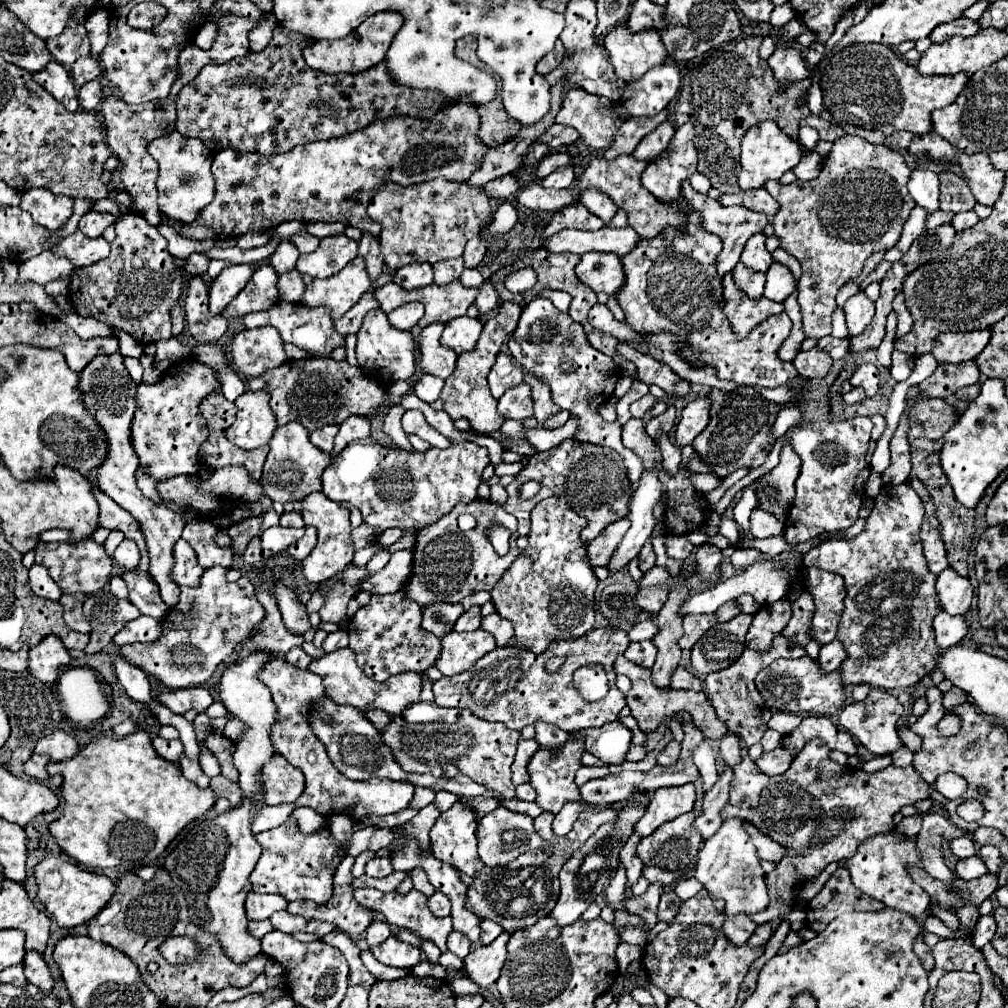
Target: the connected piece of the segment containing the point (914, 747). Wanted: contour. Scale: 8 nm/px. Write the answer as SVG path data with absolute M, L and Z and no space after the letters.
M905 727L905 729L901 729L901 733L899 733L899 737L901 737L901 741L903 741L903 745L911 751L911 753L915 753L915 751L919 751L919 747L921 747L921 737L919 735L915 735L909 727Z

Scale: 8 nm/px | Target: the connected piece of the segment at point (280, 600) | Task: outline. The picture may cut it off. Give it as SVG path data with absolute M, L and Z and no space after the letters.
M277 587L275 597L277 597L277 605L283 615L283 623L285 623L287 631L293 635L303 635L311 627L305 605L287 587Z

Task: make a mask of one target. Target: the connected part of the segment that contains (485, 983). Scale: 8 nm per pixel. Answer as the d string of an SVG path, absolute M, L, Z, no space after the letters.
M501 933L491 945L483 945L481 949L477 947L475 951L471 951L463 963L465 963L465 971L467 977L471 977L479 987L489 987L499 979L499 971L505 963L505 945L509 941L507 933Z

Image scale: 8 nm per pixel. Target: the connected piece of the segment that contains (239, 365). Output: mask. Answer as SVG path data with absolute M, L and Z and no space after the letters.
M273 327L243 329L235 333L227 345L227 355L233 371L245 379L259 377L263 371L287 361L283 341Z

